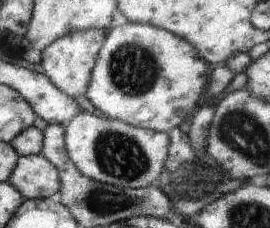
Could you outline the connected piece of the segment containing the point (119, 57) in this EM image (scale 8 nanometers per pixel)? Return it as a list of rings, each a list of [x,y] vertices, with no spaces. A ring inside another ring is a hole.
[[[141,24],[114,26],[105,35],[90,72],[85,97],[111,119],[143,129],[165,132],[197,107],[210,66],[185,40]]]

